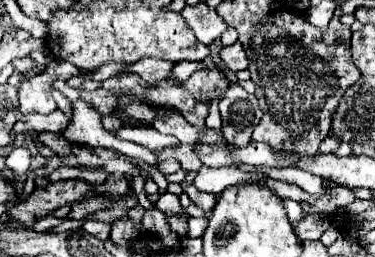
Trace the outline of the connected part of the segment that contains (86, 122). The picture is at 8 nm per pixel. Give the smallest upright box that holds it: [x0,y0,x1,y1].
[62,99,158,170]

